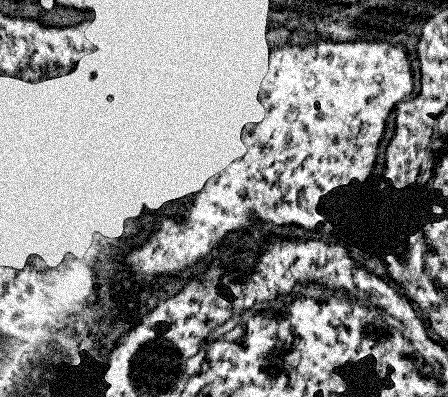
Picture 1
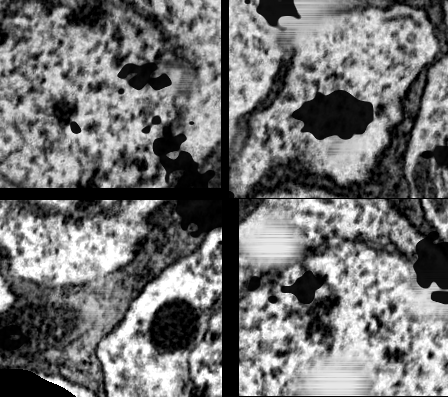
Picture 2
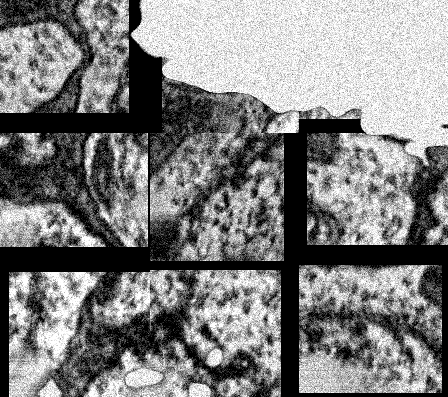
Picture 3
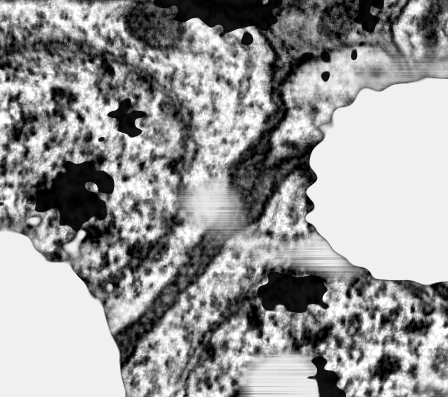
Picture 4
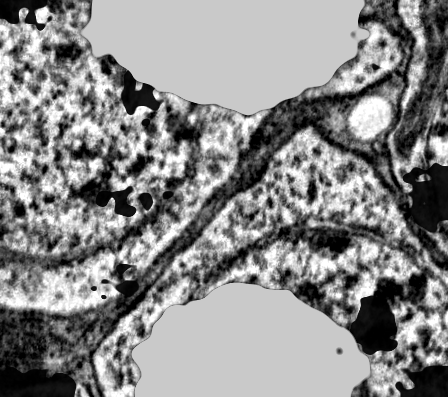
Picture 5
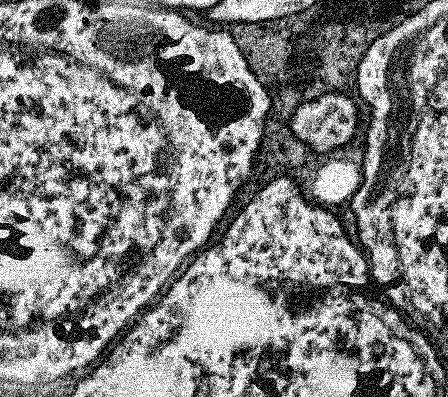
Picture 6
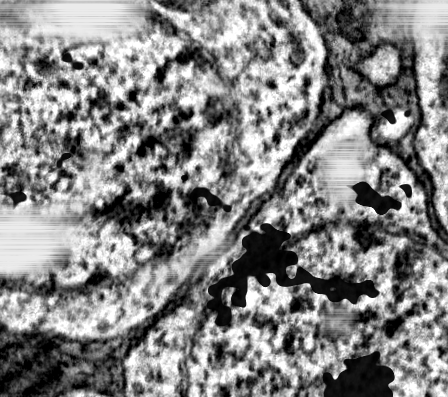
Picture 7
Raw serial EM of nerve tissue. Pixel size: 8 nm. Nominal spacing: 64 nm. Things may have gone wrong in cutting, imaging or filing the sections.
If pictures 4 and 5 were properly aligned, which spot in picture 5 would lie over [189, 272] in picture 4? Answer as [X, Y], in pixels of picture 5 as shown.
[185, 234]

